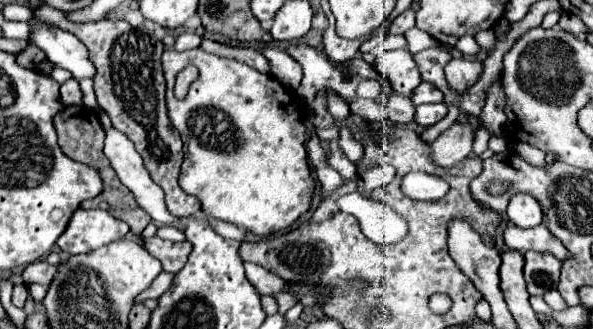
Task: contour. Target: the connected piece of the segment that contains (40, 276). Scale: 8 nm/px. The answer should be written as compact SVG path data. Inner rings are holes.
M34 262L24 268L22 278L24 278L24 284L38 282L42 286L48 286L52 282L54 274L56 274L56 266L50 266L48 262Z

